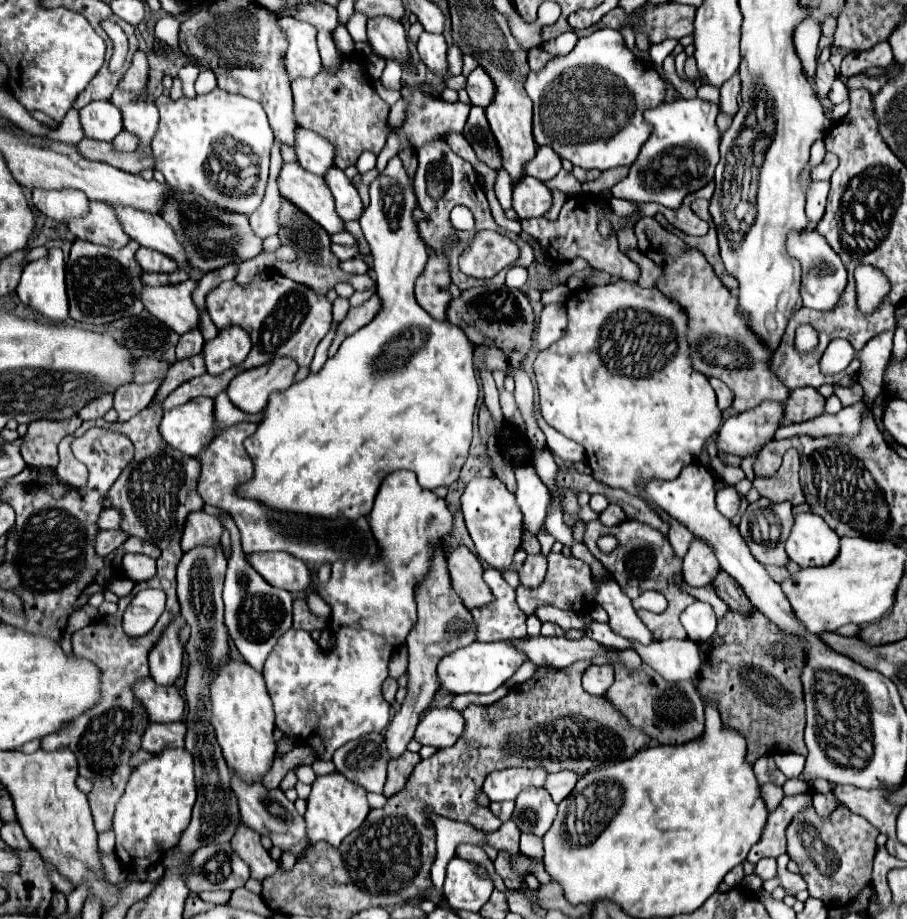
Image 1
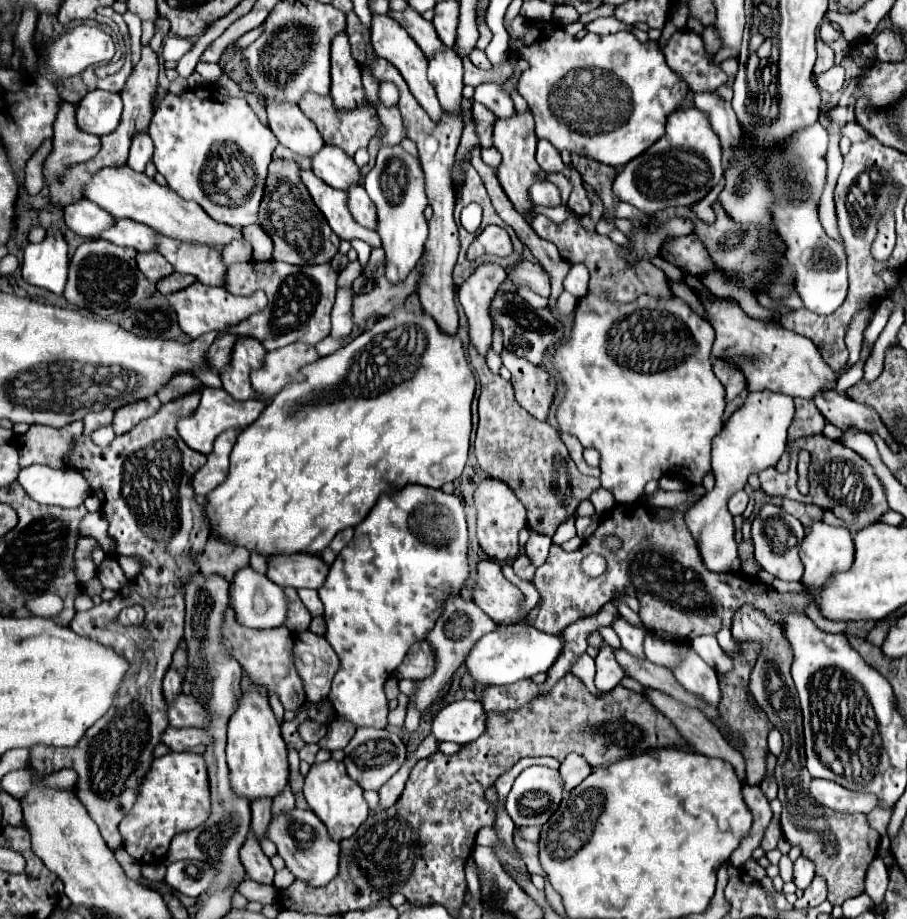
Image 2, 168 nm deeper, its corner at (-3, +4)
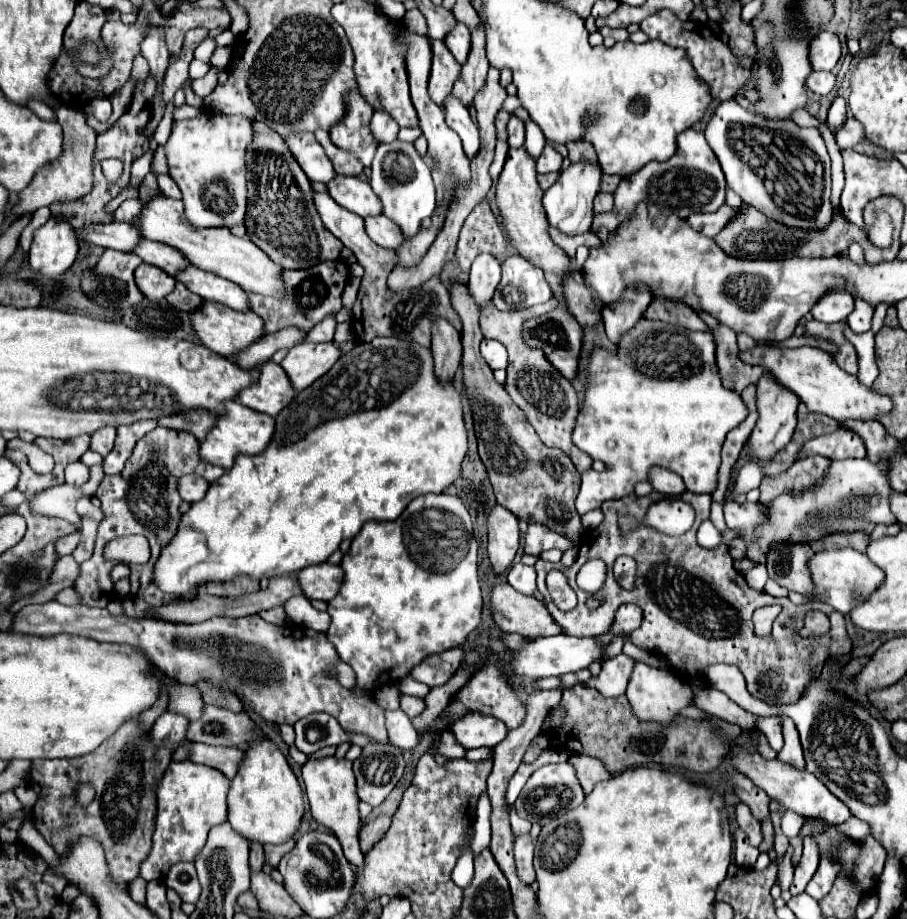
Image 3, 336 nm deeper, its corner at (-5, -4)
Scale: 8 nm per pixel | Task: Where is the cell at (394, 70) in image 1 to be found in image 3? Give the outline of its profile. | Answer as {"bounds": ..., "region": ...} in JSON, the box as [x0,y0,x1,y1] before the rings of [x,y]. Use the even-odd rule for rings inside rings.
{"bounds":[372,110,400,144],"region":[[[376,110],[374,112],[372,132],[376,132],[376,140],[380,140],[380,144],[394,142],[398,130],[400,130],[400,126],[396,124],[396,120],[386,110]]]}

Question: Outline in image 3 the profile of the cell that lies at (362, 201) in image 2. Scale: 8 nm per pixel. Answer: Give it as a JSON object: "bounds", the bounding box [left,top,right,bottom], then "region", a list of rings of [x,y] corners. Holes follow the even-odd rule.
{"bounds":[364,214,404,250],"region":[[[378,214],[378,216],[366,216],[364,218],[364,226],[366,226],[366,234],[384,248],[396,250],[402,242],[404,236],[400,236],[400,228],[396,228],[396,224],[392,224],[386,216]]]}

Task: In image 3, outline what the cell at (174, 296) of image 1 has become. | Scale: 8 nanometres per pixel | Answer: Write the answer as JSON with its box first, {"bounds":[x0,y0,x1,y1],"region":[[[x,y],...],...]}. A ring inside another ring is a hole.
{"bounds":[190,300,264,358],"region":[[[204,300],[200,304],[200,308],[190,312],[190,322],[192,322],[192,328],[198,334],[200,342],[206,348],[210,348],[210,350],[214,350],[214,352],[218,352],[218,354],[222,354],[226,358],[240,352],[240,350],[244,350],[254,340],[258,340],[262,336],[262,326],[264,326],[260,316],[254,314],[252,310],[238,312],[238,310],[232,310],[232,308],[224,306],[224,304],[210,302],[210,300]]]}

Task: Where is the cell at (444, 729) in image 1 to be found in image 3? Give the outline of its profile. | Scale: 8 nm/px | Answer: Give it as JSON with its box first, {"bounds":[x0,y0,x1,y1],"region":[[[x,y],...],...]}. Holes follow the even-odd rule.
{"bounds":[448,712,508,748],"region":[[[468,712],[460,720],[454,720],[448,728],[460,746],[464,748],[494,748],[504,740],[508,728],[502,720],[480,712]]]}

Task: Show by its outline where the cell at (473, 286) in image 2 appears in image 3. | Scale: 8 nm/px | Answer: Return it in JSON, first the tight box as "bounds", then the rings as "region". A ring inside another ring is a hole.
{"bounds":[468,254,500,310],"region":[[[480,254],[470,268],[468,280],[468,290],[478,310],[482,310],[486,304],[492,302],[498,284],[500,284],[500,262],[490,254]]]}

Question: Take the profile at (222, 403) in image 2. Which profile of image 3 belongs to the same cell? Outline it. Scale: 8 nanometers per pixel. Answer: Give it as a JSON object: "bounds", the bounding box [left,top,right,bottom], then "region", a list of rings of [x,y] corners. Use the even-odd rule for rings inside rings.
{"bounds":[198,400,274,468],"region":[[[226,400],[224,410],[220,414],[216,414],[216,424],[212,426],[208,436],[198,446],[200,460],[214,464],[214,466],[222,466],[222,468],[232,468],[234,456],[262,452],[268,446],[268,442],[272,440],[272,432],[274,432],[272,416],[250,410],[242,404],[238,404],[236,400]]]}

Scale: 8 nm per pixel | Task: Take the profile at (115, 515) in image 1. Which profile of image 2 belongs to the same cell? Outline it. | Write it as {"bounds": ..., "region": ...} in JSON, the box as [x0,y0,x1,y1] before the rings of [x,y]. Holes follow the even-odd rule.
{"bounds":[78,512,115,555],"region":[[[94,512],[94,514],[86,514],[82,518],[82,522],[78,524],[78,536],[90,536],[96,538],[96,541],[101,545],[101,548],[107,555],[112,555],[115,544],[108,537],[108,520],[104,518],[102,512]]]}

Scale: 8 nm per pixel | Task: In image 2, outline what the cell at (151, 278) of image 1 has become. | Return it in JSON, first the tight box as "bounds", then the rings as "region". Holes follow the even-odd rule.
{"bounds":[156,272,196,294],"region":[[[172,272],[172,274],[166,276],[164,280],[160,280],[160,282],[156,284],[156,288],[158,288],[158,292],[162,292],[162,294],[172,294],[172,292],[178,292],[178,290],[188,288],[188,286],[194,284],[194,282],[196,282],[196,276]]]}

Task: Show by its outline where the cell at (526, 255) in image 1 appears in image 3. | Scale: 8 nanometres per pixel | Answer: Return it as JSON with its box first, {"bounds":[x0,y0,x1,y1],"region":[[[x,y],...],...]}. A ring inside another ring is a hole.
{"bounds":[456,200,508,272],"region":[[[482,200],[466,218],[456,246],[456,260],[460,268],[468,272],[474,258],[482,252],[488,252],[496,258],[504,258],[508,252],[508,238],[490,210],[488,200]]]}

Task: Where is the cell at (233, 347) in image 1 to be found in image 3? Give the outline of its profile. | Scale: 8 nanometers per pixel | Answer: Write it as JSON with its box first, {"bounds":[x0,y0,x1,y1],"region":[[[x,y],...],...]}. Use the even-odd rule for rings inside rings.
{"bounds":[236,360,294,416],"region":[[[272,360],[258,364],[256,370],[258,370],[258,380],[248,388],[240,390],[236,400],[252,410],[276,416],[284,406],[290,404],[294,388],[282,366],[274,364]]]}

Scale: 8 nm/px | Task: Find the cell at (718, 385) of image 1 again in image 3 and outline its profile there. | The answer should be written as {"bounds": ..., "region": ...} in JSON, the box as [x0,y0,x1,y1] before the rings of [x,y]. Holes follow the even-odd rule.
{"bounds":[710,324,764,392],"region":[[[718,324],[714,330],[710,330],[716,340],[716,364],[720,370],[720,380],[724,388],[742,392],[746,386],[756,384],[764,368],[750,366],[738,360],[738,344],[736,344],[736,332],[724,324]]]}

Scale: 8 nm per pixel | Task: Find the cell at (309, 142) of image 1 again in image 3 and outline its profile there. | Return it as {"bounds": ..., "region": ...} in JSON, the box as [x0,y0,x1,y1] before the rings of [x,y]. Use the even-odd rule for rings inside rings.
{"bounds":[328,174,380,216],"region":[[[336,174],[328,184],[328,194],[344,208],[352,210],[358,216],[376,216],[380,212],[380,200],[372,192],[370,184],[358,176]]]}

